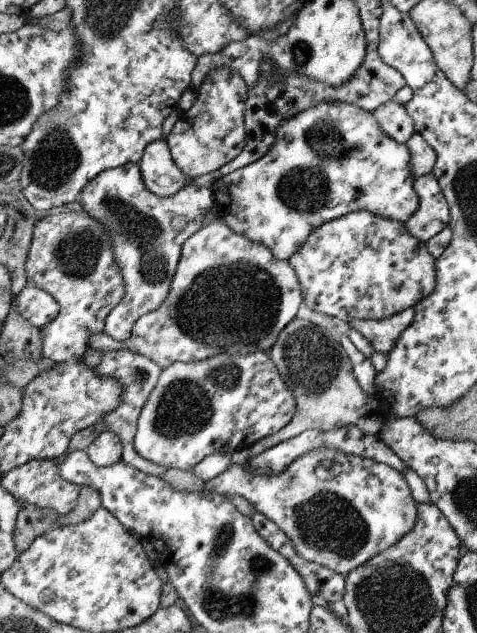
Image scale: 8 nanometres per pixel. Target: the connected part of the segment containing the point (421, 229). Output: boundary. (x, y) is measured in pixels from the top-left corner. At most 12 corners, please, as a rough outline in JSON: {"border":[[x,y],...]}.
{"border":[[432,173],[415,178],[420,207],[404,226],[427,243],[450,224]]}

